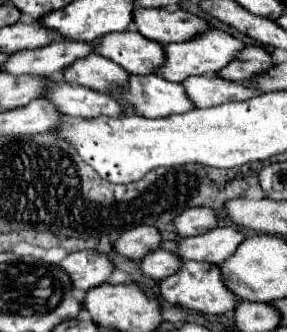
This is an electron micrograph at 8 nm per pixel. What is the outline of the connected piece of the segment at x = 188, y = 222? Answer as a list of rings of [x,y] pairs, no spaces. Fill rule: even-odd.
[[[211,207],[185,209],[175,219],[175,227],[177,227],[177,233],[181,237],[201,235],[201,233],[207,233],[209,229],[215,229],[217,227],[217,213]]]

